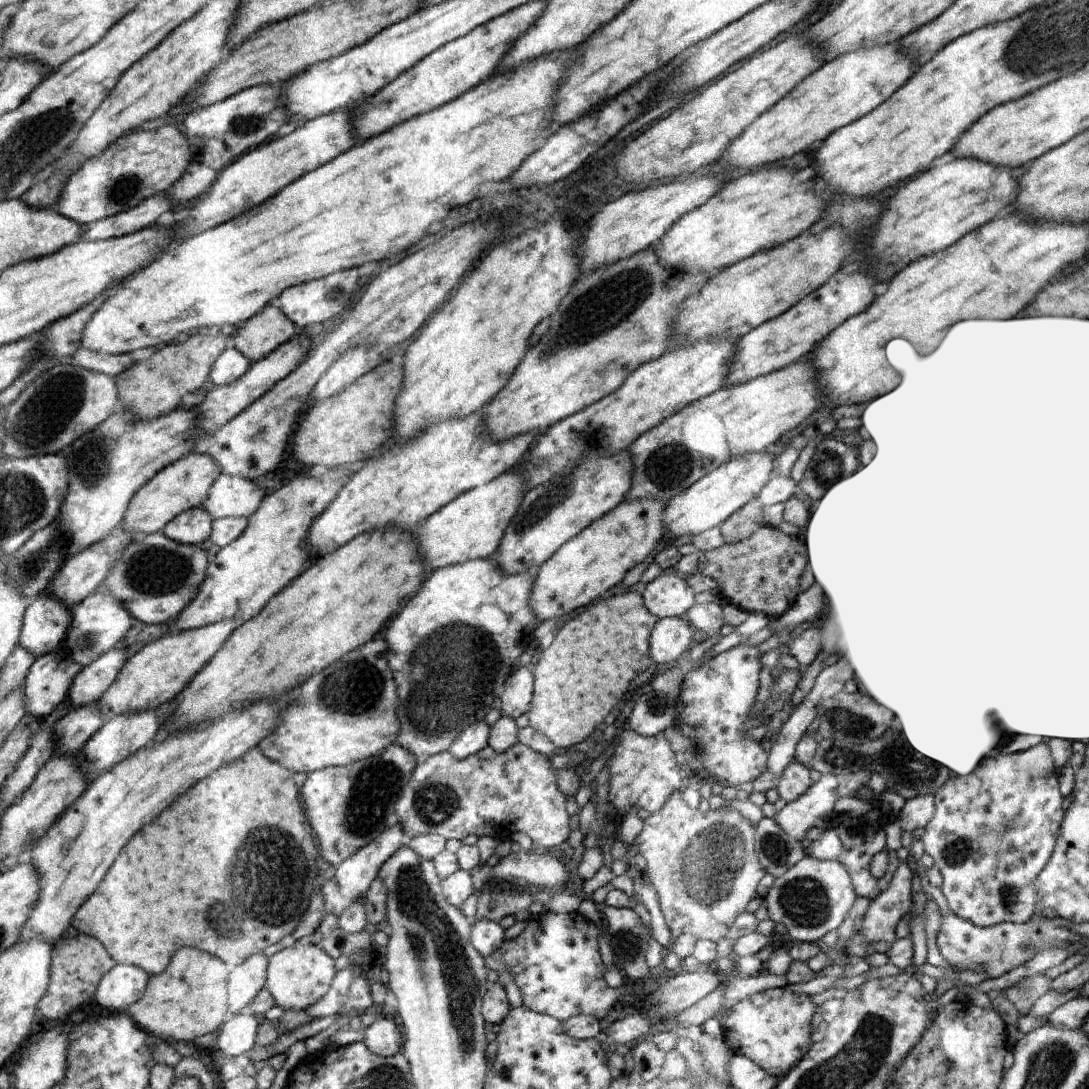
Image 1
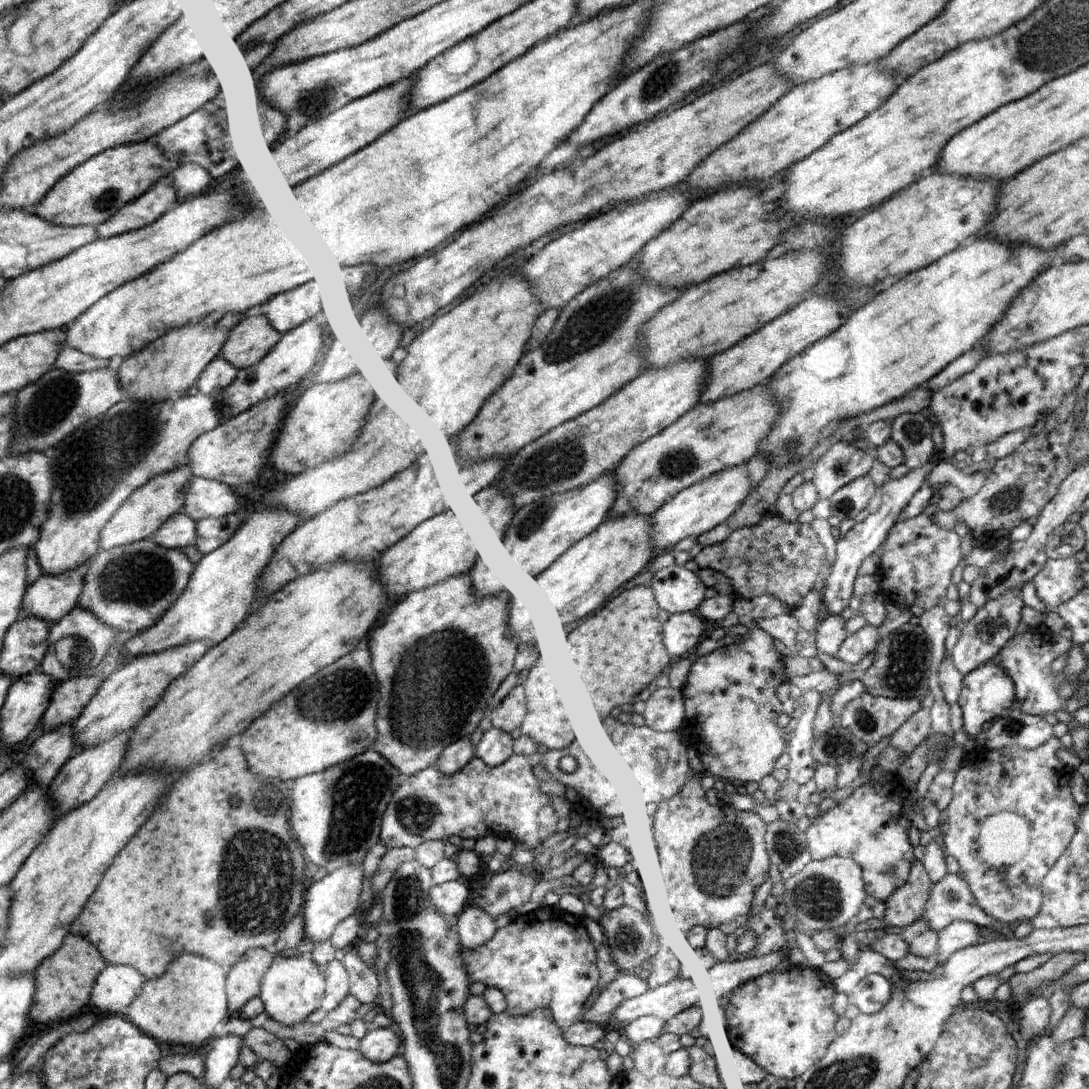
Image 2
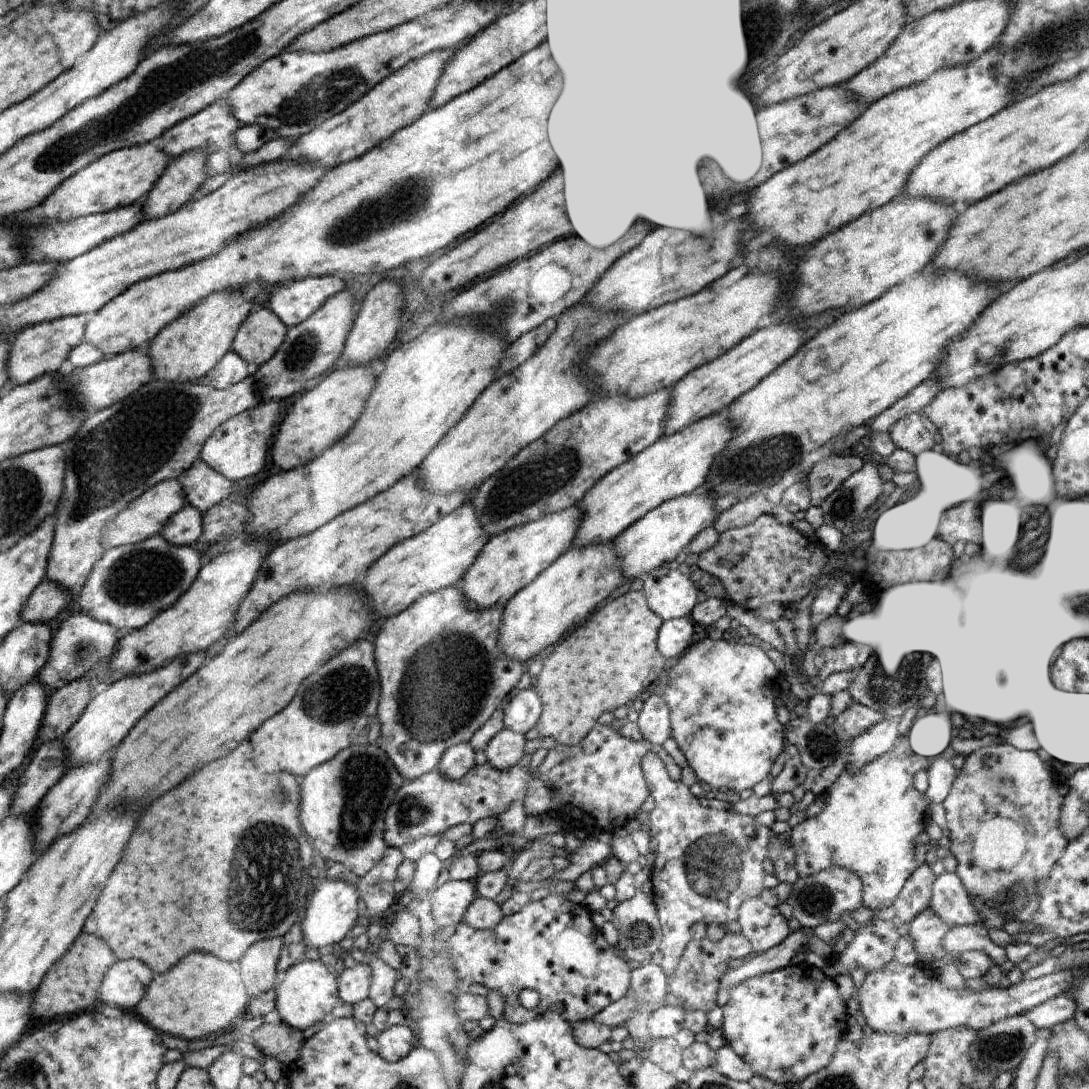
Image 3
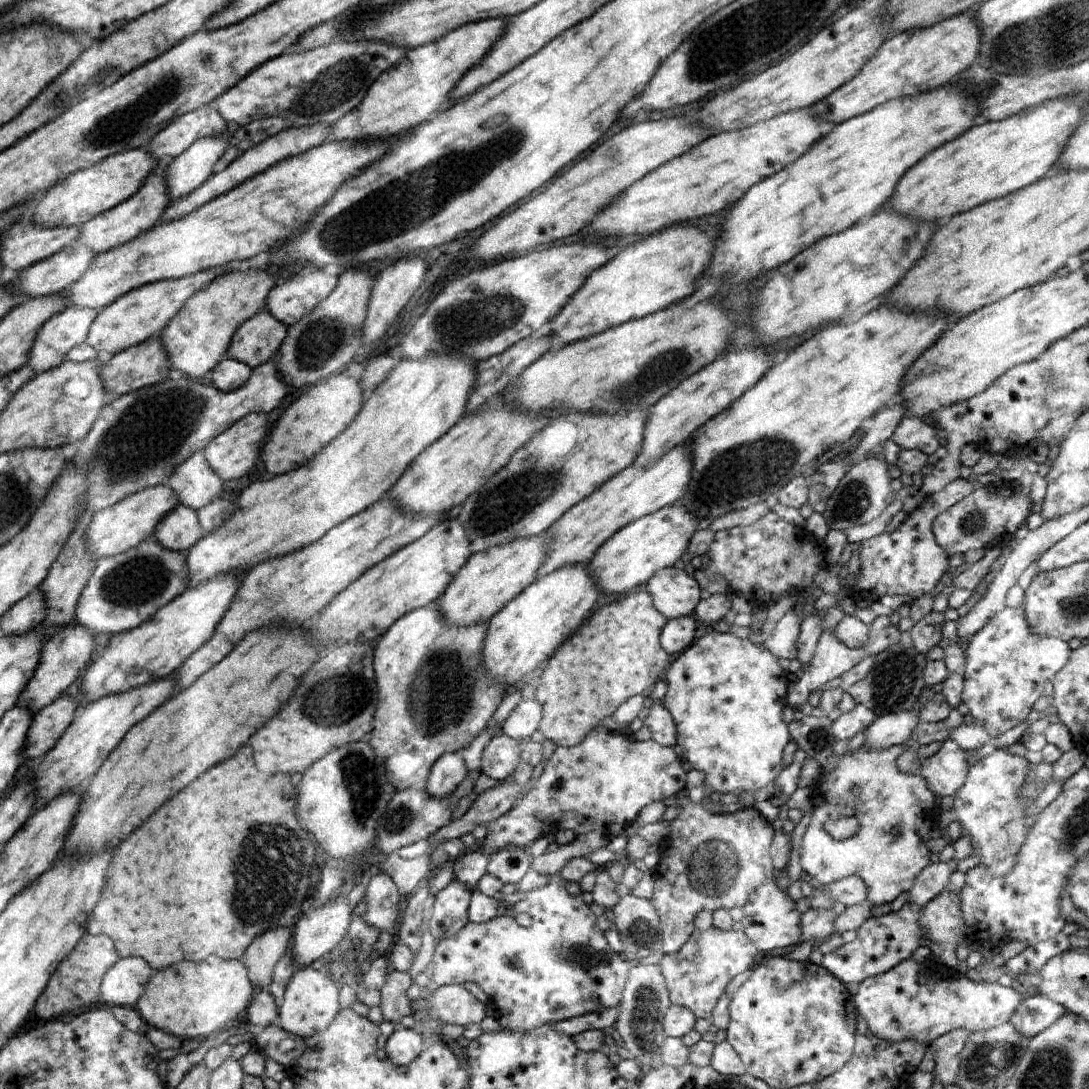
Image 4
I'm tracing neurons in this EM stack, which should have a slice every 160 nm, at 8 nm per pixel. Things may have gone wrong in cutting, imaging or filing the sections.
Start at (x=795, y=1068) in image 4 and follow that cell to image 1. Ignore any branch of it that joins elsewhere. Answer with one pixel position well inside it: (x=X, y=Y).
(x=773, y=1028)

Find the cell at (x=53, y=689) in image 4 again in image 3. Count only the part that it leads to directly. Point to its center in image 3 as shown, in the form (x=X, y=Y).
(x=81, y=642)

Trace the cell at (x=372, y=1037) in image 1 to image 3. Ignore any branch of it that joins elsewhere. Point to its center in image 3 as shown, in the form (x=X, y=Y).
(x=395, y=1043)

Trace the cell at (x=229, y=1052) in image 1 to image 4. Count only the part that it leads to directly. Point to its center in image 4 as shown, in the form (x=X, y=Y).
(x=227, y=1081)

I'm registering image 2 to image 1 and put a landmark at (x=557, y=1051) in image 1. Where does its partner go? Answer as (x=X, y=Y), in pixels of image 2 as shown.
(x=550, y=1055)

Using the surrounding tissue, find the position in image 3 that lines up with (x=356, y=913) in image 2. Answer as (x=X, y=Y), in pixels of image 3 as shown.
(x=365, y=908)

